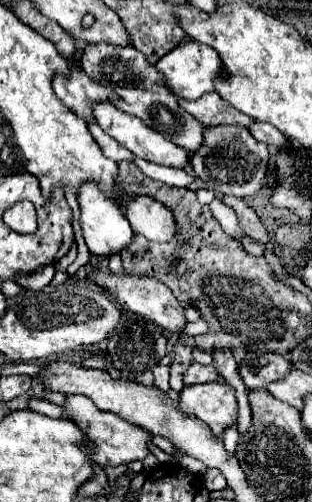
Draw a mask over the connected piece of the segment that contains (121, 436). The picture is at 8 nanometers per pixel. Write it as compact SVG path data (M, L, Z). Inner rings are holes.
M70 395L66 401L66 415L68 419L76 421L76 425L88 435L88 439L96 445L92 459L100 465L120 465L120 463L132 463L136 459L144 459L150 455L150 445L152 445L152 433L146 431L140 425L134 425L120 415L112 415L110 411L100 411L88 397L84 395Z

